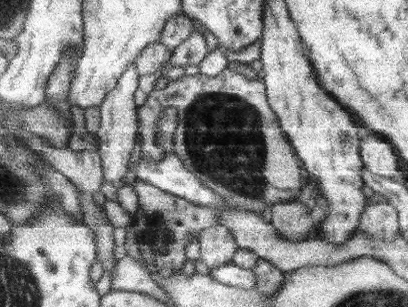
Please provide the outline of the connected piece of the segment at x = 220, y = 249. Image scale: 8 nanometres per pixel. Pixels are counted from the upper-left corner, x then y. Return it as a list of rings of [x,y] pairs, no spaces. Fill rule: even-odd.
[[[222,224],[203,230],[199,241],[201,258],[210,269],[232,263],[239,249],[233,232]]]

